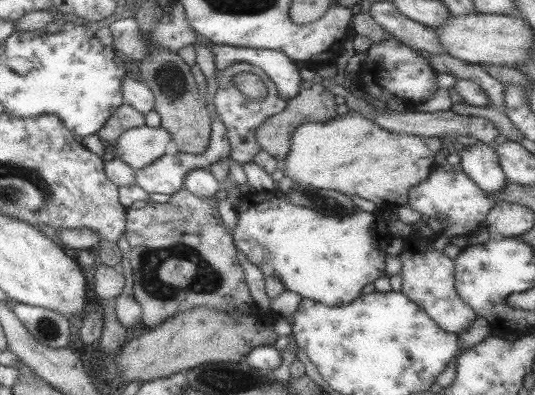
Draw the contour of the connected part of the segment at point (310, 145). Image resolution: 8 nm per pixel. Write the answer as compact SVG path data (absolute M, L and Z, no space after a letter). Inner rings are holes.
M349 109L346 114L339 115L338 117L328 120L326 122L311 122L311 123L304 123L298 126L294 132L292 132L292 140L291 140L291 150L289 156L284 160L285 166L284 168L284 176L290 177L295 183L296 186L301 188L305 187L313 187L316 189L327 189L327 190L334 190L336 192L340 192L346 194L347 196L360 196L365 200L370 200L374 202L376 206L384 210L390 210L392 208L397 208L403 205L407 205L409 202L409 191L412 186L417 186L424 182L424 180L428 179L428 176L436 169L435 159L437 154L440 154L442 151L442 140L441 137L431 136L414 136L408 133L393 133L380 126L376 125L372 119L366 119L362 116L361 113Z

